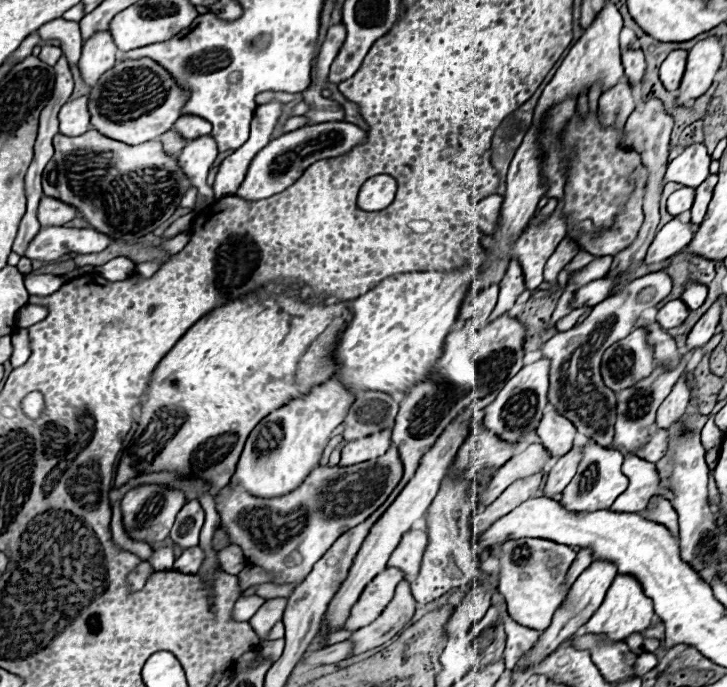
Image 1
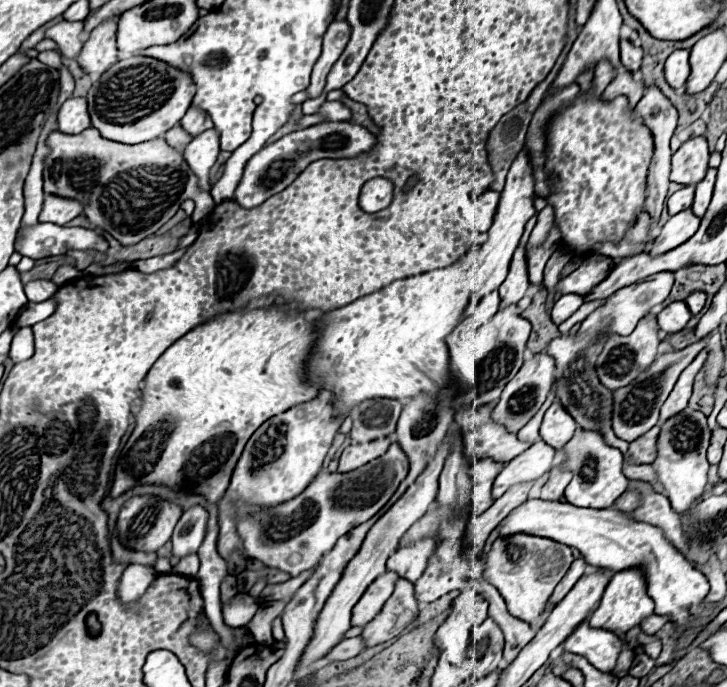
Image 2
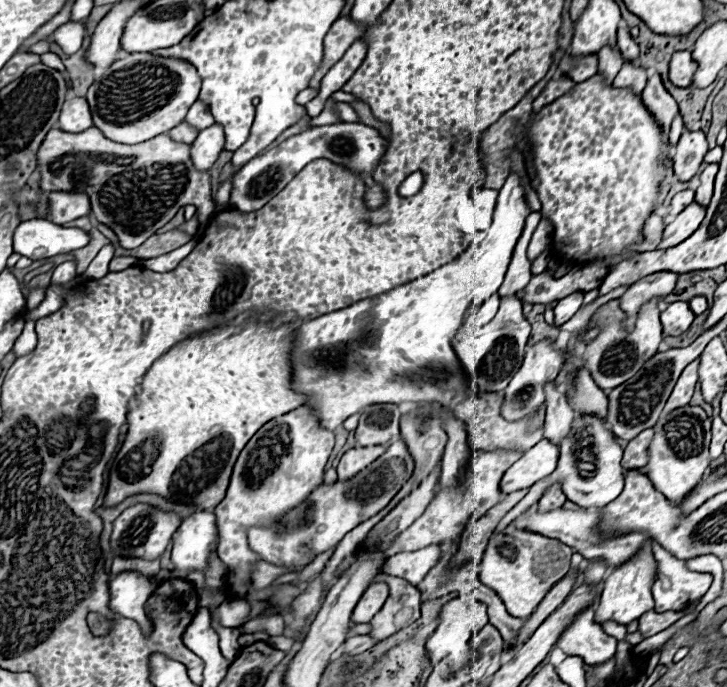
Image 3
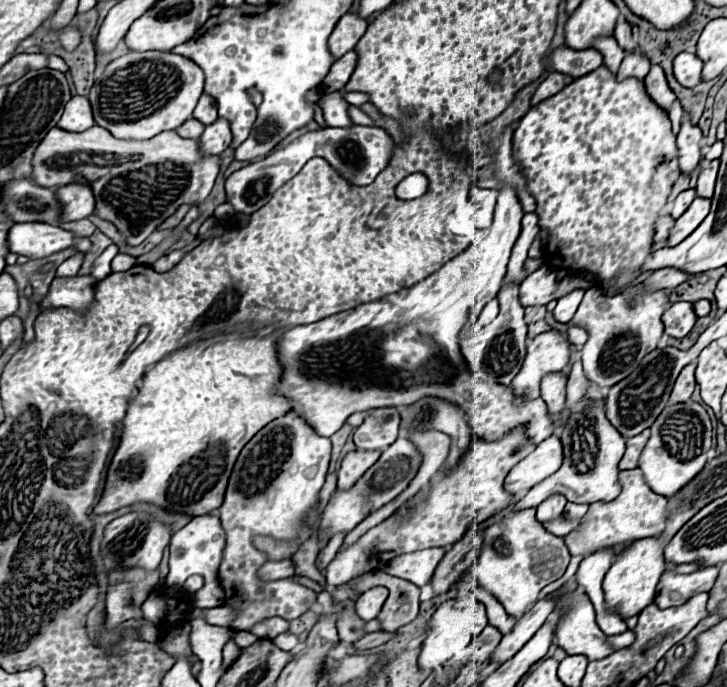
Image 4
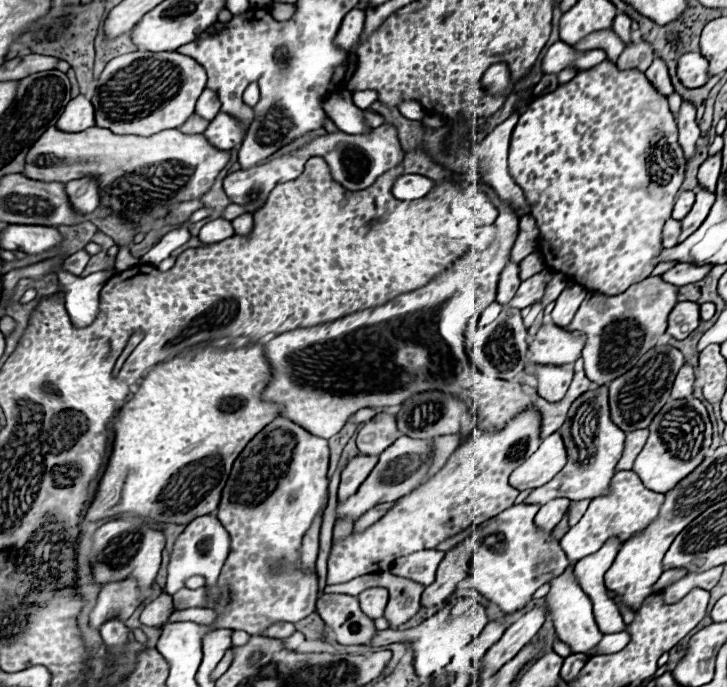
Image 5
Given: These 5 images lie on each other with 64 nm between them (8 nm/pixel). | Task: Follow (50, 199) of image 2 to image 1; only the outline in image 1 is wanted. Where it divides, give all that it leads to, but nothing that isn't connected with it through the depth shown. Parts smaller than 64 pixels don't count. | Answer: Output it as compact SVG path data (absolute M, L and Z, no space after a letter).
M44 196L38 206L38 222L42 226L64 226L66 222L76 218L76 214L76 208L50 196Z

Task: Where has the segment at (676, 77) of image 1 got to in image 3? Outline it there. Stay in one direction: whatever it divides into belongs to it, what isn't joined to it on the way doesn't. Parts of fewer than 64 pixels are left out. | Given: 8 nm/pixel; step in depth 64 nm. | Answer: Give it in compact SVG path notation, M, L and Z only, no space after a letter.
M688 50L676 52L670 60L670 80L680 88L688 88L692 84L696 70L698 64L692 60L692 54Z

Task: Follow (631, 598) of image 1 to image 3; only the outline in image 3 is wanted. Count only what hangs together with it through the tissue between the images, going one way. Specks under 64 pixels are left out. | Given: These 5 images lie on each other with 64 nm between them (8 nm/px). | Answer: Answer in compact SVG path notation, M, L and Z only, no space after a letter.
M648 540L646 544L642 544L642 548L630 560L616 566L610 572L610 576L604 580L600 606L596 610L596 622L602 624L606 620L616 620L618 624L630 624L632 620L638 620L644 612L652 610L654 608L652 584L654 584L656 572L658 572L658 564L652 554L652 542Z

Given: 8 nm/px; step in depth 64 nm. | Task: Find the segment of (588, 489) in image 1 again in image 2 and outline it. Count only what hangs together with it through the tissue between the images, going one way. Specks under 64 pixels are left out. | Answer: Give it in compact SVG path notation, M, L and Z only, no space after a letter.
M578 428L574 438L562 450L562 464L572 470L572 480L566 486L564 498L572 506L580 508L610 508L614 500L626 490L628 478L622 474L622 452L604 442L604 436L596 430Z

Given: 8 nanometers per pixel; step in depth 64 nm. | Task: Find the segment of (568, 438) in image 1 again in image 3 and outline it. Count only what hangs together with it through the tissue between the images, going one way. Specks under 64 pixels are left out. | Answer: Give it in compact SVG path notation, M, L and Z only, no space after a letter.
M552 380L546 384L546 424L544 436L554 444L560 444L562 438L570 432L574 422L574 410L568 406L566 394Z

